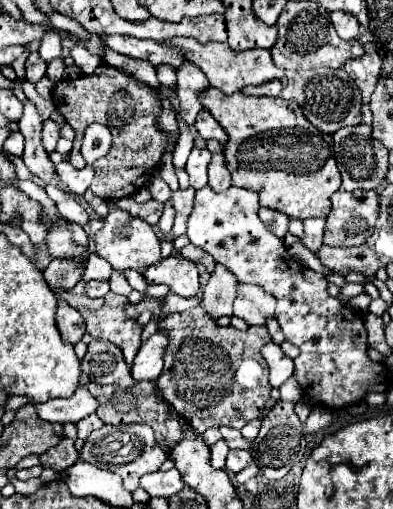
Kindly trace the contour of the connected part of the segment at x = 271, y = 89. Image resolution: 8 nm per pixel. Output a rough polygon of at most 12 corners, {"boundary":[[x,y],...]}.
{"boundary":[[278,79],[256,87],[244,87],[244,95],[278,97],[282,83]]}

